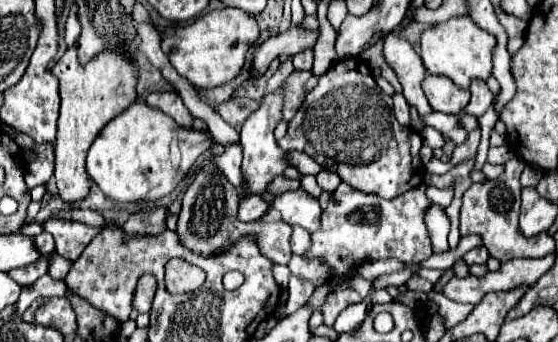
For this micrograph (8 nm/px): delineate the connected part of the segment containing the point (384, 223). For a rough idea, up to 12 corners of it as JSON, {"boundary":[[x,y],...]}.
{"boundary":[[342,182],[306,258],[334,276],[432,256],[420,184],[382,200]]}

